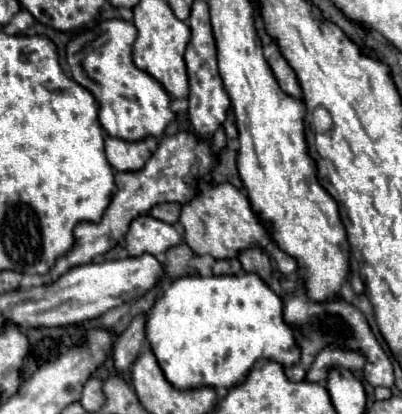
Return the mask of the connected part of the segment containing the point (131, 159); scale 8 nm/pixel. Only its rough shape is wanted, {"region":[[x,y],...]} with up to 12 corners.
{"region":[[106,136],[112,168],[140,170],[158,140],[130,142]]}

